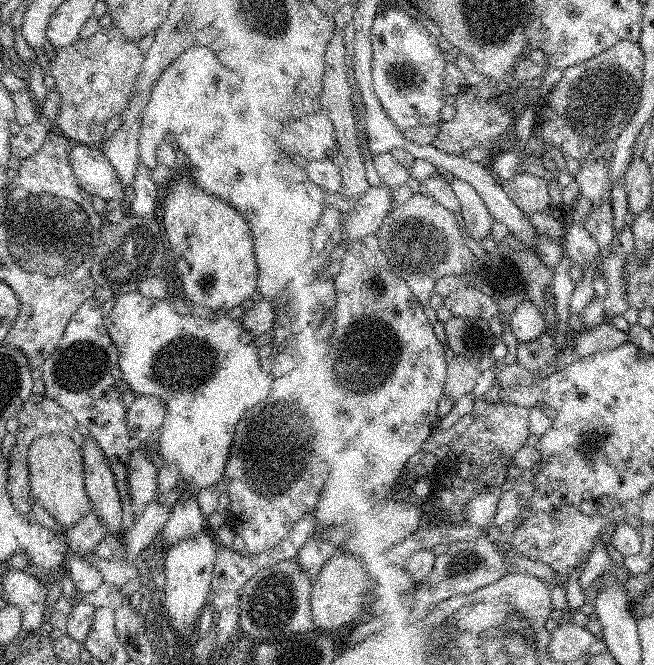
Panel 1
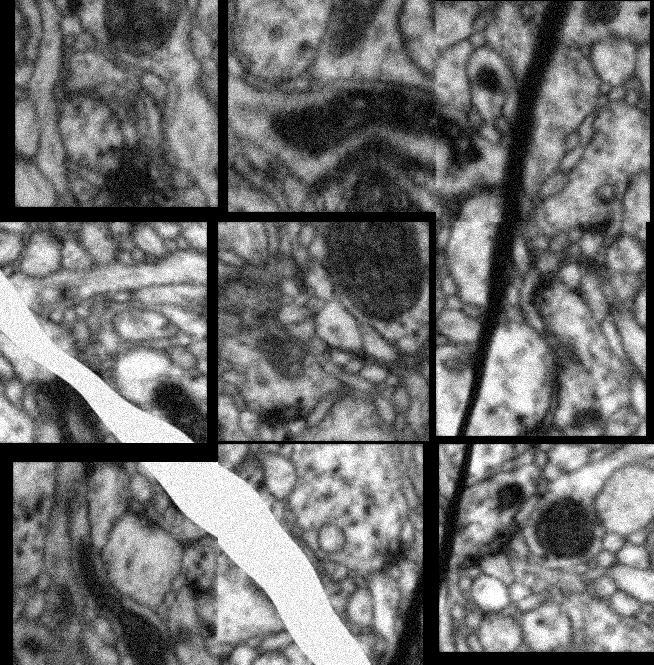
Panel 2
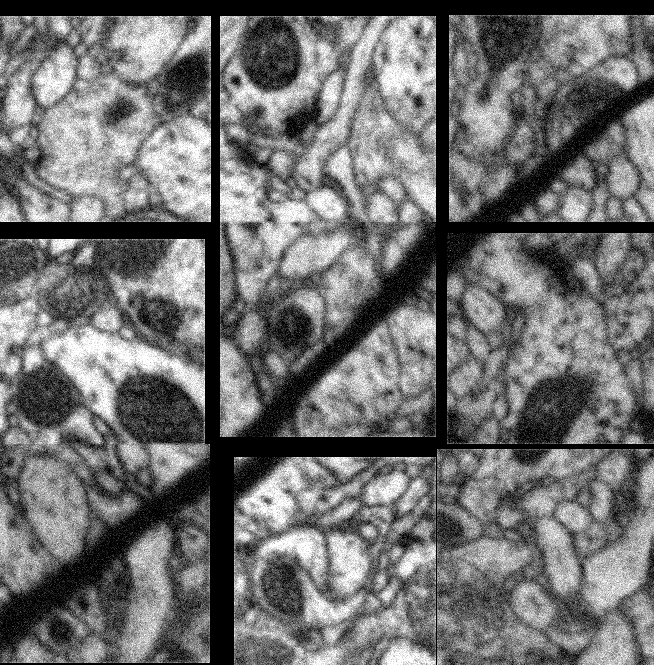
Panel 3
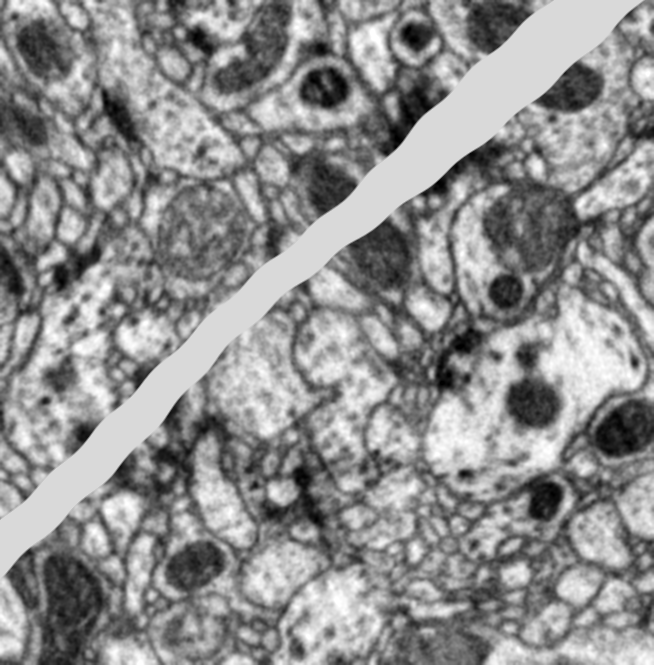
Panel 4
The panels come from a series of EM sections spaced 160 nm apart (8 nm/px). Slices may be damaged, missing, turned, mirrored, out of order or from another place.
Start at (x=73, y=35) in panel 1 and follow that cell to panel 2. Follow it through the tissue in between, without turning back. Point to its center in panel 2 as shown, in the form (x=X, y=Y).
(x=613, y=59)

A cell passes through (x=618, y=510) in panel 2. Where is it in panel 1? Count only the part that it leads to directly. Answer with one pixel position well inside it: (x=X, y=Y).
(x=56, y=477)

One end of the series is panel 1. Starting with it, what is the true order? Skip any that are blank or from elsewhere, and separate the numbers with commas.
1, 3, 4, 2

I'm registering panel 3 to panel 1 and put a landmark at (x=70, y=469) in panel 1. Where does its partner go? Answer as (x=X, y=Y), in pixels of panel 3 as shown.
(x=64, y=499)

